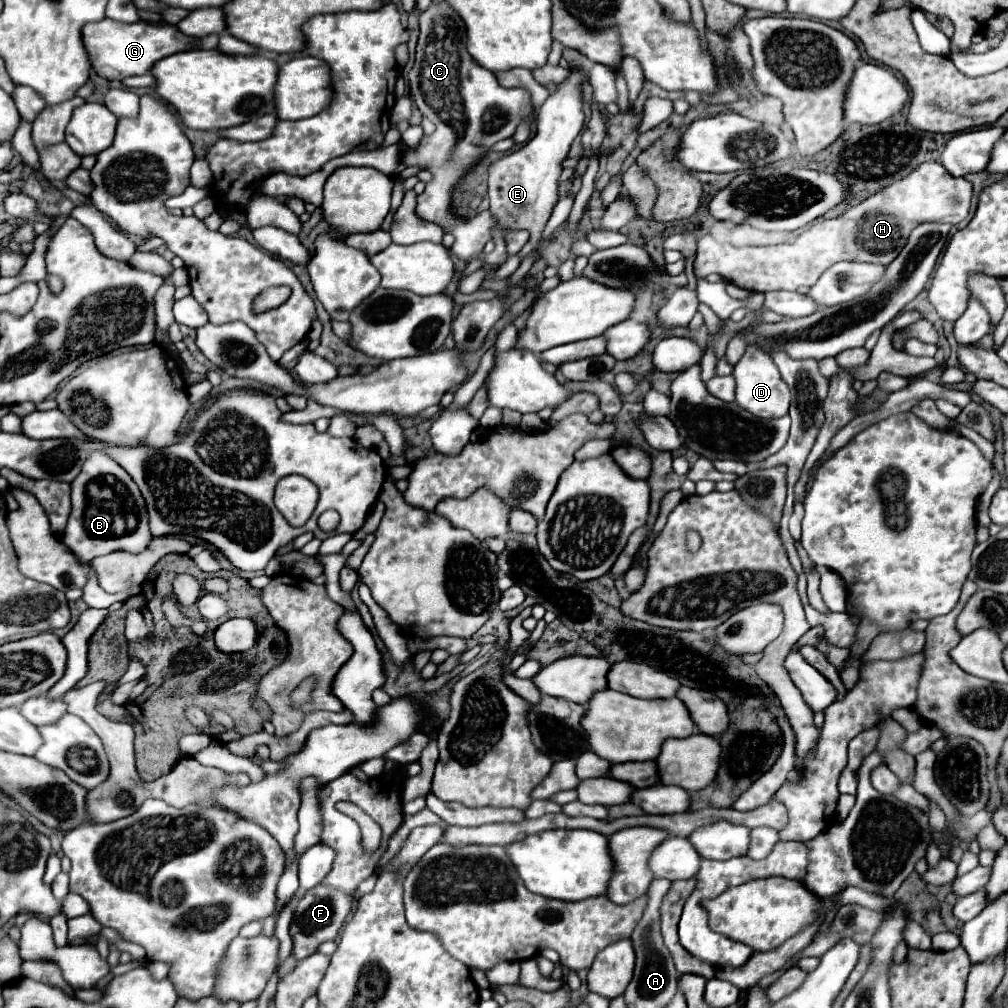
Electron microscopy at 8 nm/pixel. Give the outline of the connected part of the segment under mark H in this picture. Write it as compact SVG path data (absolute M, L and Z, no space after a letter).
M928 161L916 167L908 177L884 187L862 203L850 207L838 219L818 221L806 229L794 243L766 245L766 247L734 247L718 243L712 235L698 239L694 259L696 277L718 273L724 281L734 283L746 291L796 291L806 285L812 287L816 279L838 261L860 261L888 265L904 247L910 231L924 221L948 221L958 225L966 219L970 209L972 183L964 177L952 177L940 163Z

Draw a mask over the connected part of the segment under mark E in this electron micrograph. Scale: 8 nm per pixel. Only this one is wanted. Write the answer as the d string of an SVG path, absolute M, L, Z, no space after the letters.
M572 73L560 89L546 99L538 113L538 131L526 147L494 161L490 165L488 195L490 211L498 217L500 229L526 229L530 233L528 243L518 253L520 257L530 255L542 239L544 227L558 203L558 179L562 175L562 161L568 157L570 145L584 127L584 103L580 97L580 83L584 77Z

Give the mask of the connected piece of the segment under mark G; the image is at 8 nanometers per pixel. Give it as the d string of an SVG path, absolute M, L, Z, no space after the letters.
M102 19L98 23L86 23L82 27L82 35L84 35L84 45L88 47L94 71L108 81L122 81L124 77L144 75L146 71L150 71L150 67L156 61L168 55L174 55L178 51L194 49L198 41L198 37L188 37L180 33L176 25L146 23L146 21L128 25L128 23L118 23L112 19Z

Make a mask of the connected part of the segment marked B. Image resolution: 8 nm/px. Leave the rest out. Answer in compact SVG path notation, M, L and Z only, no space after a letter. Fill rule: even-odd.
M90 453L80 475L72 481L72 513L60 541L82 565L90 565L94 557L116 549L138 553L150 539L146 503L132 477L106 453Z

